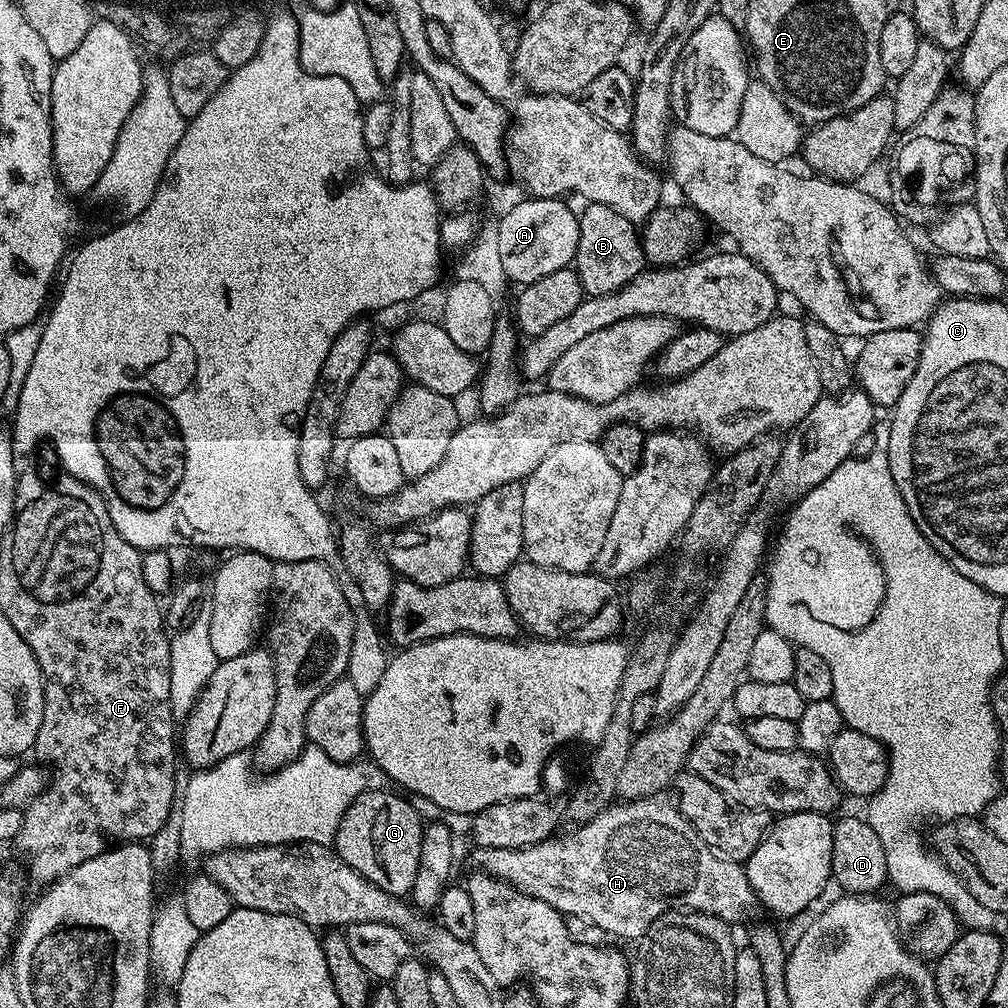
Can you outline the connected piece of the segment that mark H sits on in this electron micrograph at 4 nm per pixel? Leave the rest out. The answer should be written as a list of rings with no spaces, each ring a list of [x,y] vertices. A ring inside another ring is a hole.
[[[658,795],[614,802],[596,818],[590,818],[590,822],[568,830],[572,832],[565,836],[556,834],[528,848],[476,848],[472,860],[479,871],[489,872],[519,892],[554,906],[565,917],[582,917],[609,937],[621,936],[624,940],[639,941],[658,917],[673,910],[705,912],[725,922],[746,919],[757,899],[744,873],[744,864],[726,856],[713,855],[712,847],[701,838],[698,830],[694,830],[694,826],[690,826],[679,807],[671,799],[664,799],[663,795]]]

